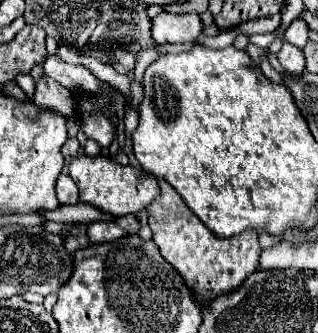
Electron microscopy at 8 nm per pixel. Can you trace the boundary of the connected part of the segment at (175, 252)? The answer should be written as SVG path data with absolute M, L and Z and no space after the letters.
M160 180L160 190L160 196L148 206L152 242L158 246L164 260L168 260L178 270L184 284L192 288L196 300L204 302L204 308L208 308L212 300L216 300L216 296L240 288L242 280L258 270L258 234L254 230L244 230L242 234L232 236L228 240L218 238L190 212L180 194L168 184L164 184L164 180Z

